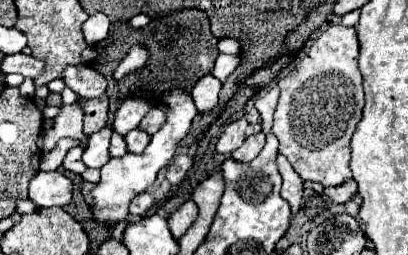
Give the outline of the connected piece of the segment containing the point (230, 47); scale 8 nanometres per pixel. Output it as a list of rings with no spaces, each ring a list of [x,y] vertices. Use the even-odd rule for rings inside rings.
[[[225,37],[225,39],[219,39],[219,51],[221,53],[231,53],[231,55],[239,55],[239,51],[241,51],[241,47],[239,47],[239,41],[237,39],[229,39],[229,37]]]

